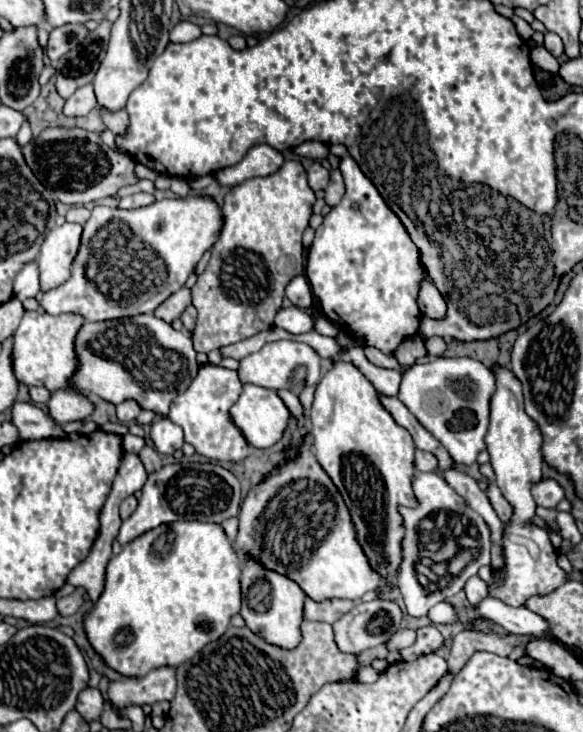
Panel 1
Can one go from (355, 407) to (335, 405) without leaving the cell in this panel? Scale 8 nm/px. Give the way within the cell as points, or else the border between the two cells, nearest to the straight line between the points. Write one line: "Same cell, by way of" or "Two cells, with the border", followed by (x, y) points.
Same cell, by way of (346, 402)

